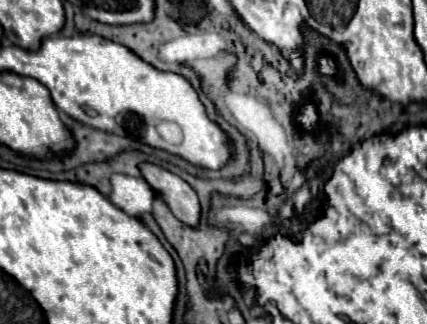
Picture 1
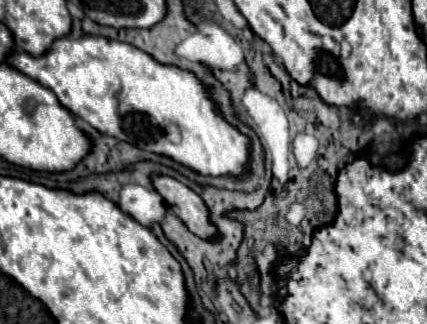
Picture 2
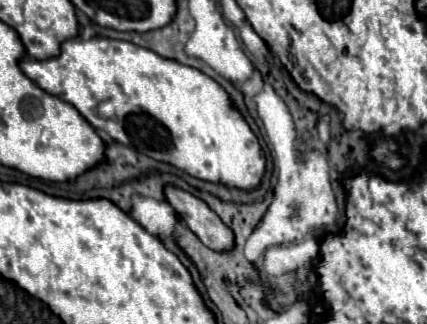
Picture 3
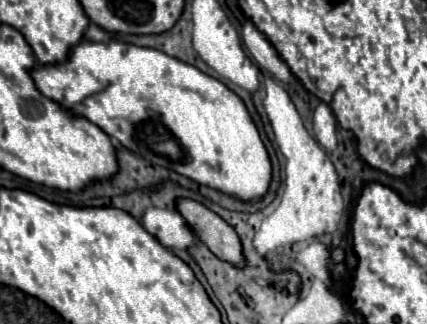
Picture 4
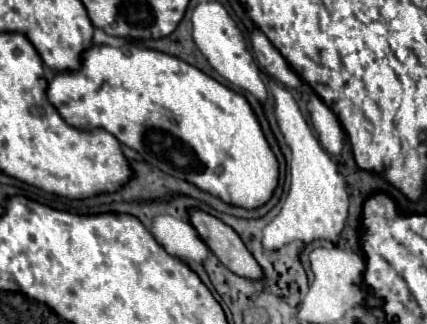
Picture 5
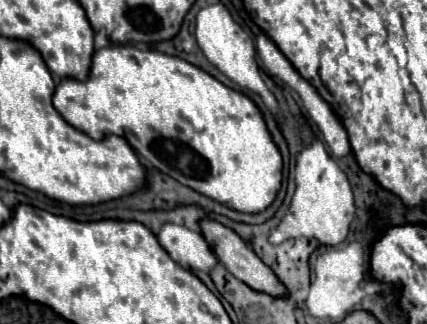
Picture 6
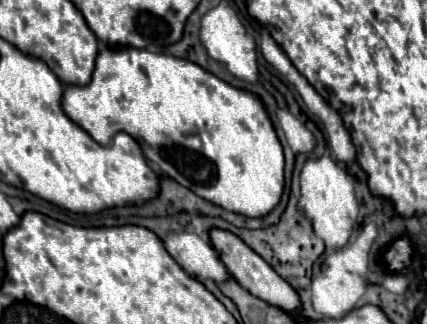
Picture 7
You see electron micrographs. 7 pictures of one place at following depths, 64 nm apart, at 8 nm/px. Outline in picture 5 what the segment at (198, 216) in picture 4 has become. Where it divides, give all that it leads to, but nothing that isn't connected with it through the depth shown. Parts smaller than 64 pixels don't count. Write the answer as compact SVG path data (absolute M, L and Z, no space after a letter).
M190 208L188 210L188 220L198 232L198 236L204 240L204 244L214 252L214 256L230 268L238 276L246 278L260 278L262 270L258 262L252 258L252 254L246 250L244 242L240 236L224 224L220 218L200 210L200 208Z

